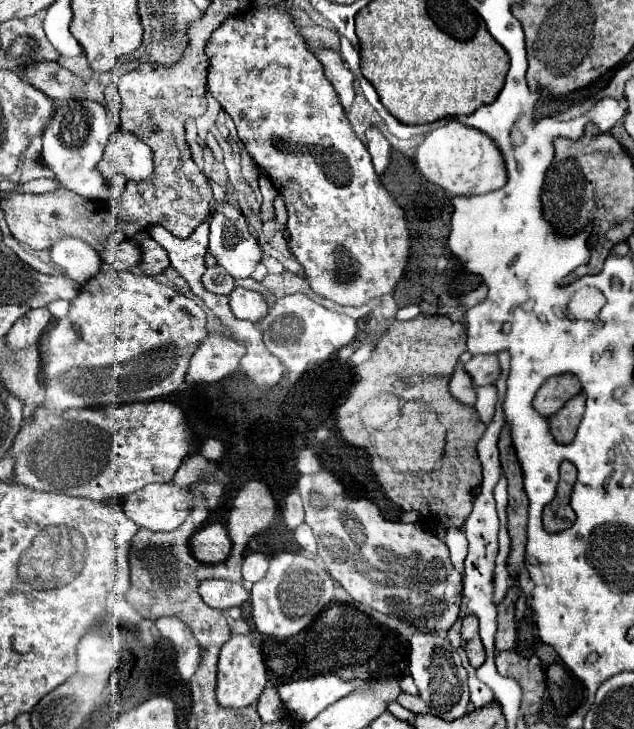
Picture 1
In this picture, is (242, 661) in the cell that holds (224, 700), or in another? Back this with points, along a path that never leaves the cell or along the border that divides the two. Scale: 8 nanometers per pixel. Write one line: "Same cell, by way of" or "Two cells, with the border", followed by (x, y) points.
Same cell, by way of (237, 695)

